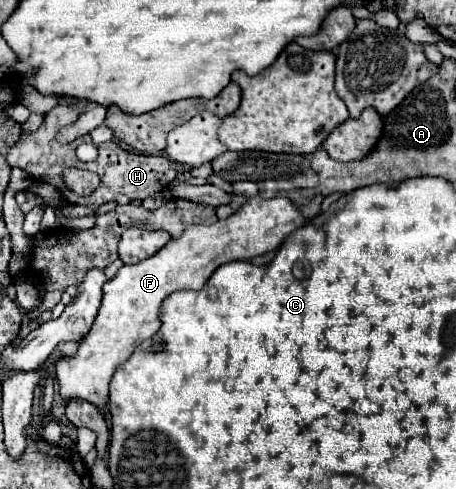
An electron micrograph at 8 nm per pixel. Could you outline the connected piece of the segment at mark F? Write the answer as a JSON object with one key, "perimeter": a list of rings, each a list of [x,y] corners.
{"perimeter":[[[250,197],[230,217],[212,225],[188,225],[178,239],[160,249],[144,263],[124,265],[118,275],[104,285],[104,297],[90,333],[82,339],[74,357],[56,363],[56,377],[64,401],[74,397],[102,409],[108,401],[108,383],[114,371],[130,359],[134,349],[160,329],[162,301],[180,289],[202,289],[216,267],[230,261],[248,261],[256,255],[276,251],[284,239],[304,225],[304,215],[288,197]]]}

